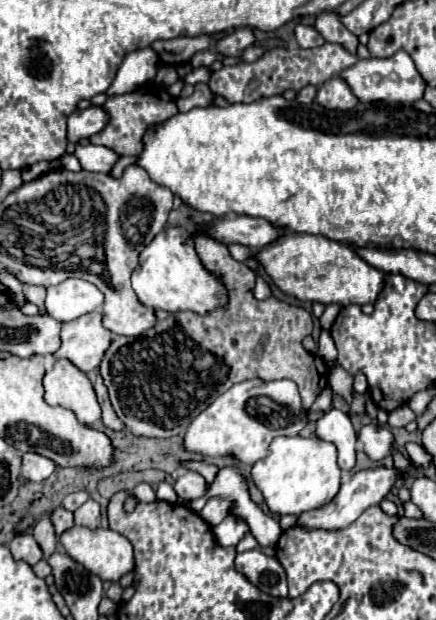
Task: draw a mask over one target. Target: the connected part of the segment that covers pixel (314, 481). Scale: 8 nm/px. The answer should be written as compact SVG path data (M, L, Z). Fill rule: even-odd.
M275 437L271 443L271 455L253 465L253 481L261 489L271 513L299 515L319 509L333 501L341 489L337 449L335 445L321 439Z

